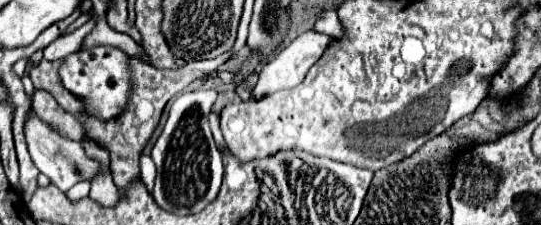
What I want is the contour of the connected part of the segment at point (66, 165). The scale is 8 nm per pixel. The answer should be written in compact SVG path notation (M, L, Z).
M33 111L29 113L23 131L25 131L25 141L27 141L27 147L29 147L29 153L31 153L35 167L43 175L47 175L51 179L51 183L55 187L59 187L61 191L69 191L75 183L79 183L83 179L93 181L93 177L101 173L101 163L87 157L83 151L83 145L79 141L71 141L71 139L63 137L53 125L41 121Z

